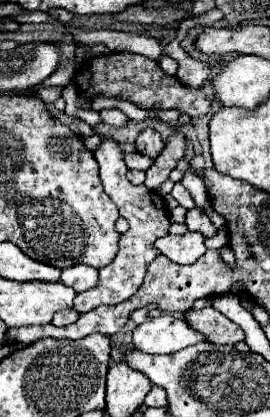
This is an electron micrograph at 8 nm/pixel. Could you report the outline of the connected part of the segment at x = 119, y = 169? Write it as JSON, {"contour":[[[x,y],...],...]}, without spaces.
{"contour":[[[102,136],[102,144],[94,150],[94,158],[100,164],[100,178],[102,178],[106,194],[118,206],[120,216],[130,222],[130,228],[118,240],[116,258],[108,266],[98,270],[98,284],[76,296],[74,310],[78,314],[90,312],[102,304],[120,304],[126,298],[130,298],[142,286],[150,262],[160,254],[154,248],[154,240],[160,236],[166,236],[170,230],[170,216],[166,214],[164,198],[158,196],[158,192],[148,190],[146,186],[134,186],[132,182],[128,182],[126,178],[128,168],[124,164],[124,152],[118,140],[114,140],[112,136]]]}

